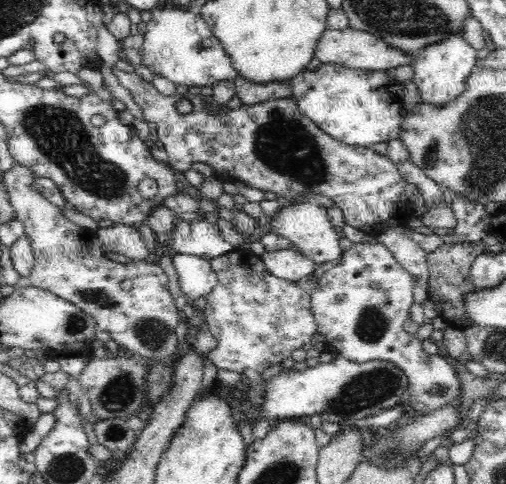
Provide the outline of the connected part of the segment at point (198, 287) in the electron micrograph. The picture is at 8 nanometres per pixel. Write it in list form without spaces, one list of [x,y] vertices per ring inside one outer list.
[[[174,253],[173,265],[185,299],[193,301],[199,298],[207,299],[218,284],[217,274],[211,267],[209,259]]]

